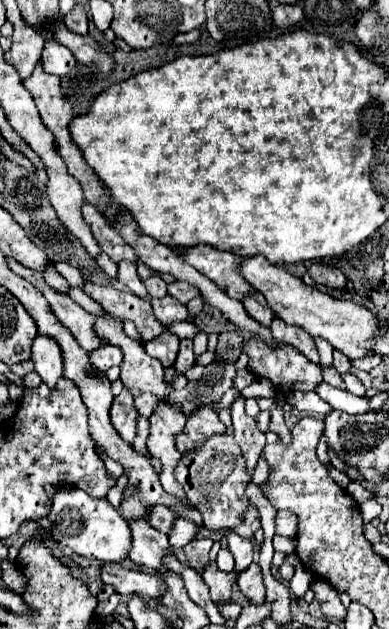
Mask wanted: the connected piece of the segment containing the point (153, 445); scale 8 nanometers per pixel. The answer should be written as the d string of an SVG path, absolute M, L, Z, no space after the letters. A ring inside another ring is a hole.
M161 400L159 406L153 410L153 414L149 416L151 432L147 438L149 454L163 462L163 472L159 474L163 488L181 500L185 500L185 494L183 488L175 482L173 470L177 466L177 460L181 458L181 452L175 446L175 434L183 430L185 420L187 416L183 414L183 410L179 410L179 404L175 406L167 400Z

